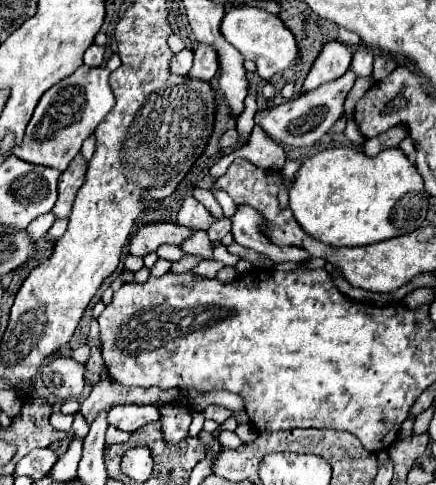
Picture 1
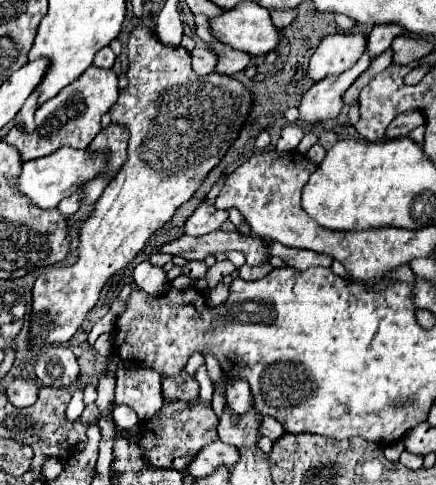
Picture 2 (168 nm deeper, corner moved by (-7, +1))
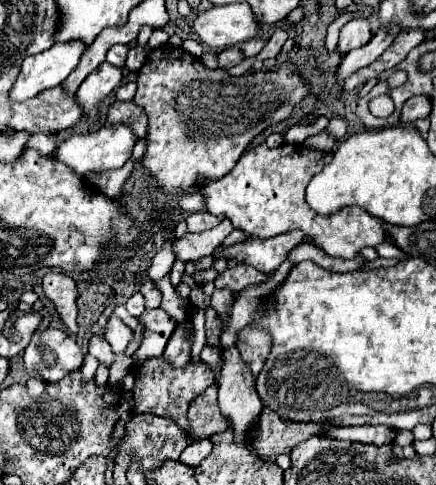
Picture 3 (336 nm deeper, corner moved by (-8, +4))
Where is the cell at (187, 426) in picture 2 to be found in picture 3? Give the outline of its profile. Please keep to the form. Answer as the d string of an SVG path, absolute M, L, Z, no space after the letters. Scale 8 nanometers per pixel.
M216 385L208 387L202 395L198 395L192 403L190 403L190 411L188 411L188 419L190 419L190 439L208 439L210 435L218 433L218 431L226 431L228 419L220 413L218 401L216 401Z

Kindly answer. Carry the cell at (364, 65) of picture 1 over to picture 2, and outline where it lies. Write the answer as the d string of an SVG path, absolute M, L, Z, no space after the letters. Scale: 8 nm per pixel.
M395 24L375 26L367 38L367 52L371 54L371 58L377 58L379 54L383 54L391 46L391 42L397 34L403 34L403 28L399 28Z

